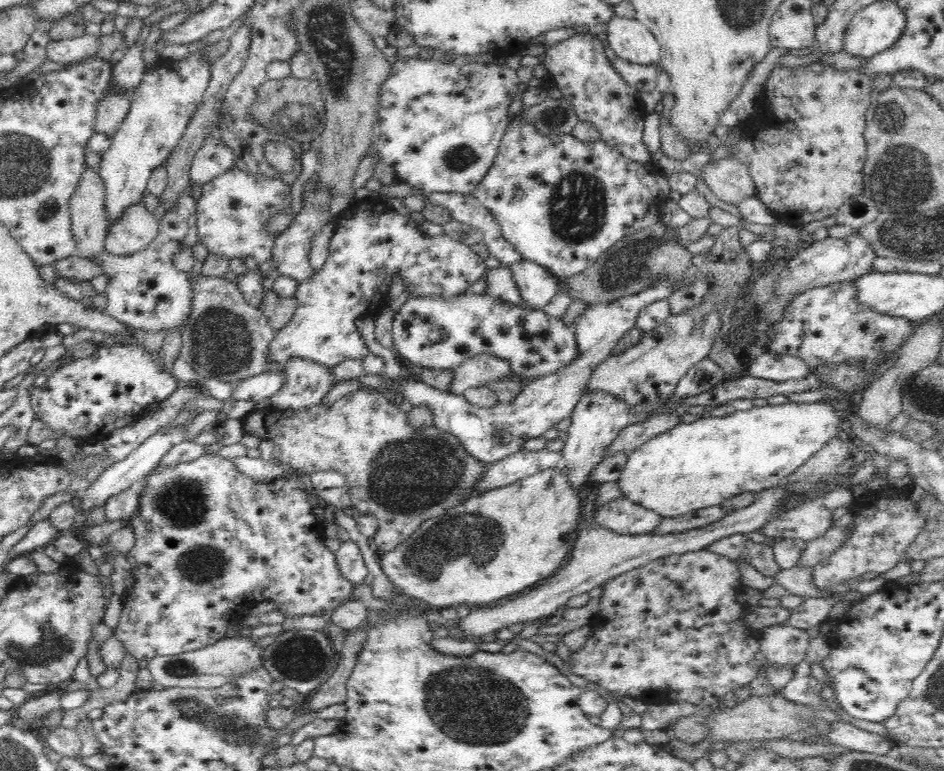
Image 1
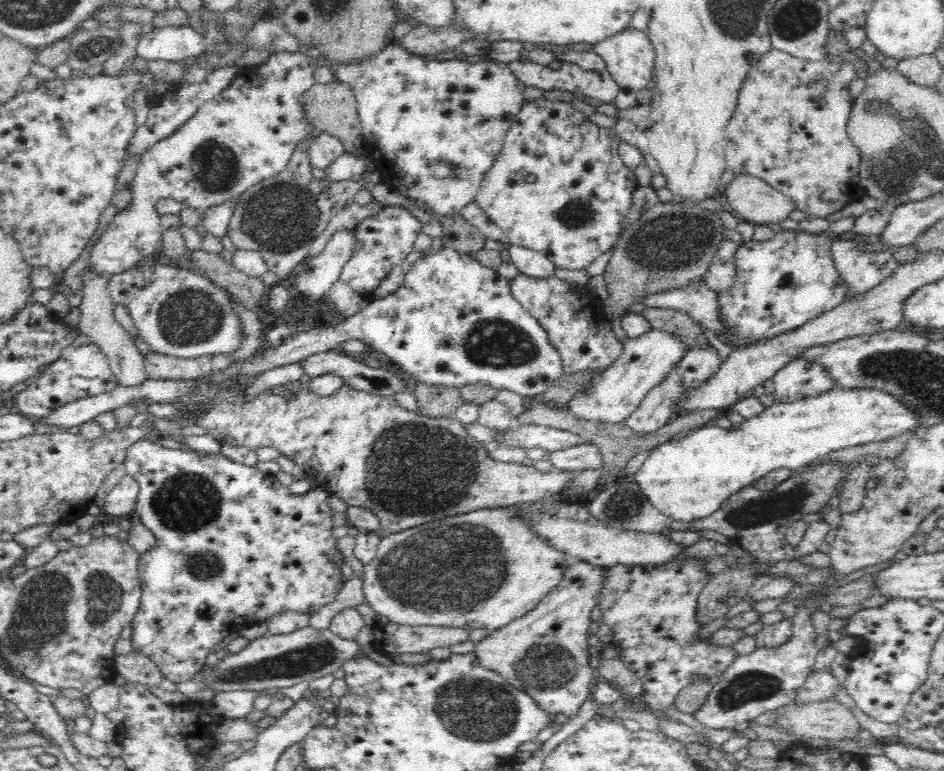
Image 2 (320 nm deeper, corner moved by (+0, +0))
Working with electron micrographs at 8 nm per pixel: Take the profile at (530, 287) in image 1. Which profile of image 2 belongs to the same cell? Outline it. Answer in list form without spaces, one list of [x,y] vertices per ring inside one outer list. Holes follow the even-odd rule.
[[[508,245],[511,262],[519,272],[529,277],[554,276],[554,263],[546,255],[523,246]]]

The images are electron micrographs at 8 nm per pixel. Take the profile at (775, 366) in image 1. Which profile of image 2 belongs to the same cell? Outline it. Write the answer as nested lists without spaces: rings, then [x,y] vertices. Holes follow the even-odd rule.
[[[804,357],[788,362],[772,376],[776,402],[798,402],[807,398],[816,398],[834,388],[832,375],[818,361],[808,361]]]

